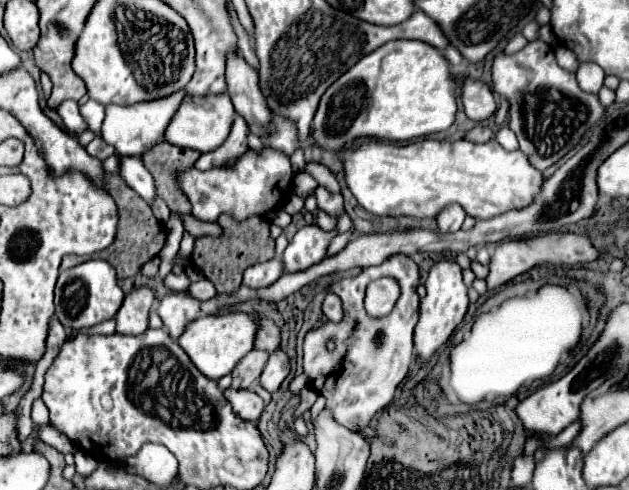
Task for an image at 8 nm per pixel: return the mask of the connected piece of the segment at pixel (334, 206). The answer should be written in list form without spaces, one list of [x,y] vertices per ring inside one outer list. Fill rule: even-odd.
[[[318,185],[314,191],[314,197],[318,201],[318,209],[322,209],[326,213],[334,213],[338,217],[344,213],[344,199],[340,193],[330,193],[322,185]]]

